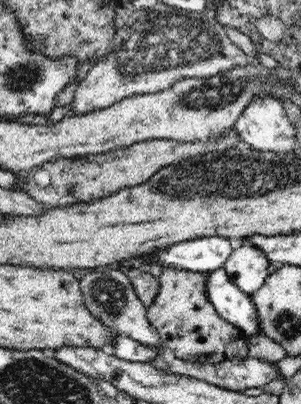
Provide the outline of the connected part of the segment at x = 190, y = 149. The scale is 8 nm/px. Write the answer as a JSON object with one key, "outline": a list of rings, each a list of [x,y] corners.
{"outline":[[[230,130],[226,141],[228,145],[217,141],[210,141],[209,144],[206,144],[200,141],[182,143],[174,140],[149,140],[96,155],[80,155],[77,158],[58,157],[40,165],[51,174],[50,184],[46,188],[39,188],[38,181],[36,181],[38,167],[25,173],[22,188],[30,197],[41,201],[48,207],[54,207],[56,204],[66,205],[106,198],[120,189],[145,183],[144,181],[148,177],[152,177],[158,169],[162,169],[166,165],[182,162],[194,156],[199,158],[207,153],[220,153],[232,147],[234,143],[238,143],[240,136],[236,130]]]}

